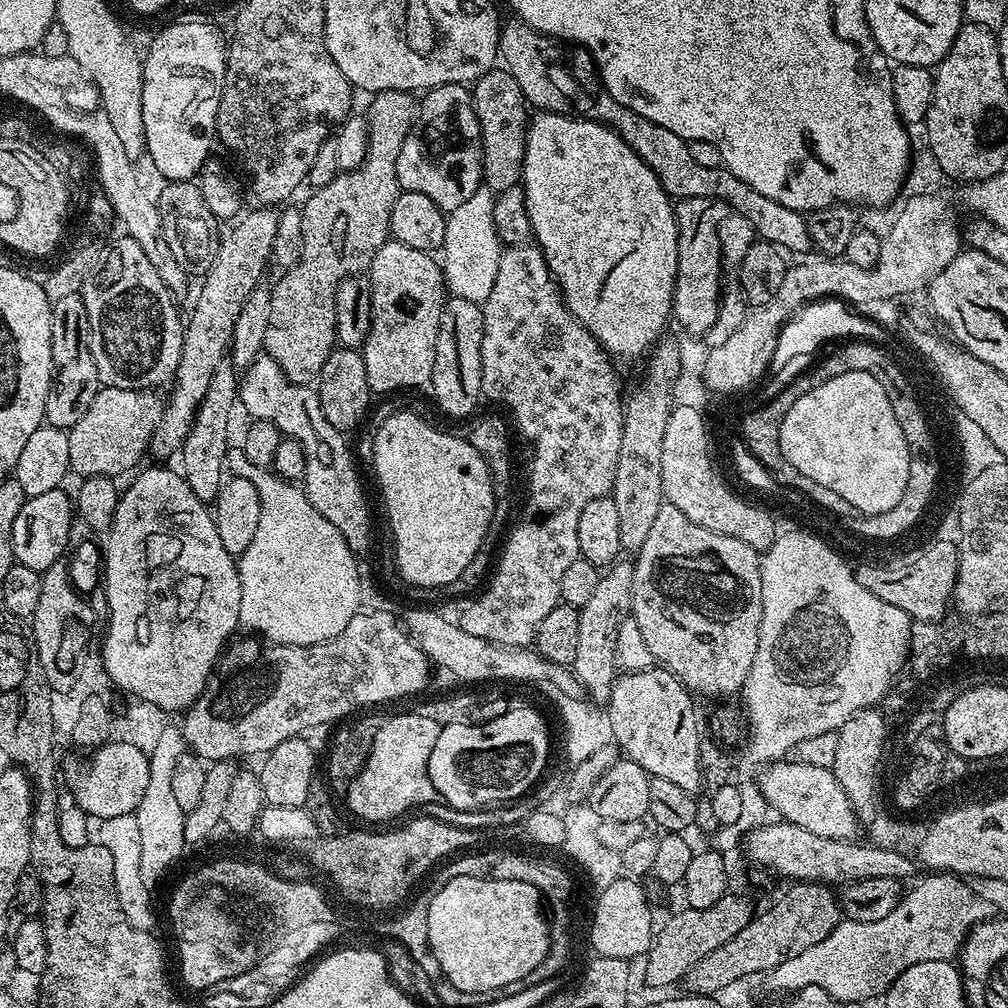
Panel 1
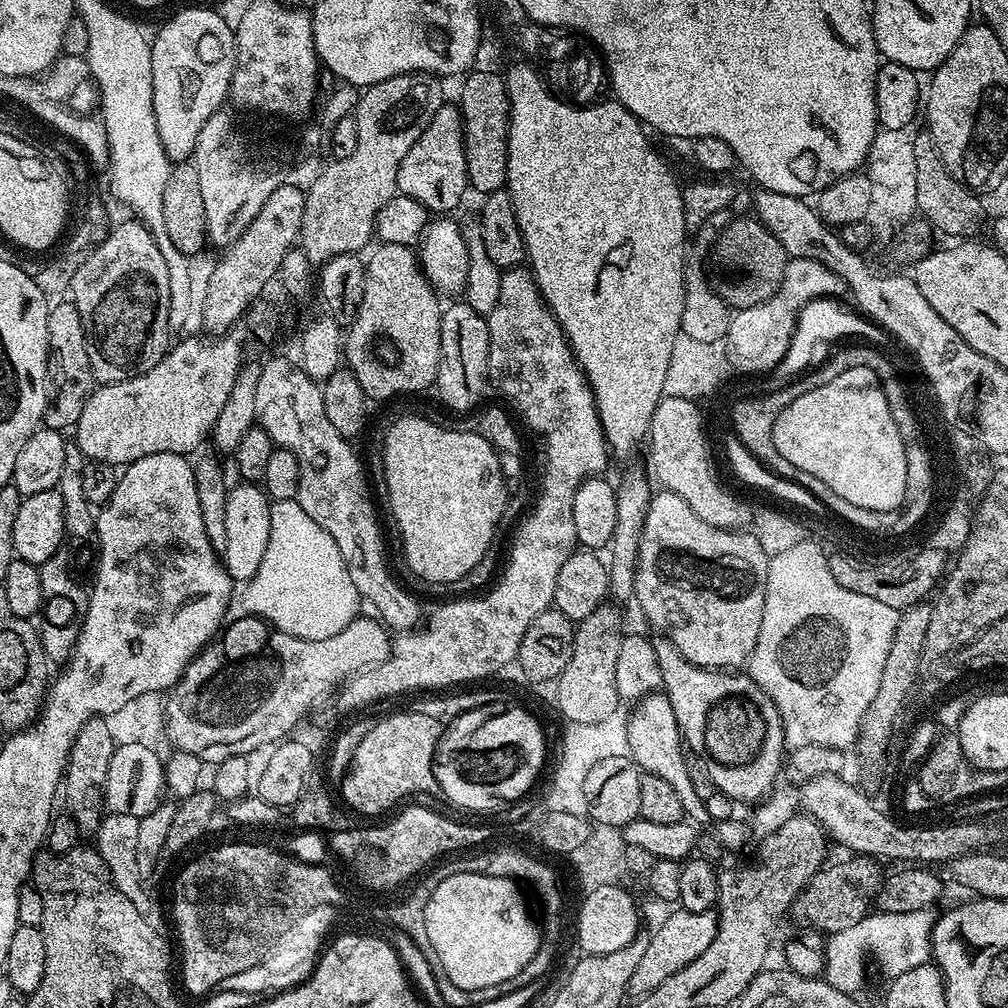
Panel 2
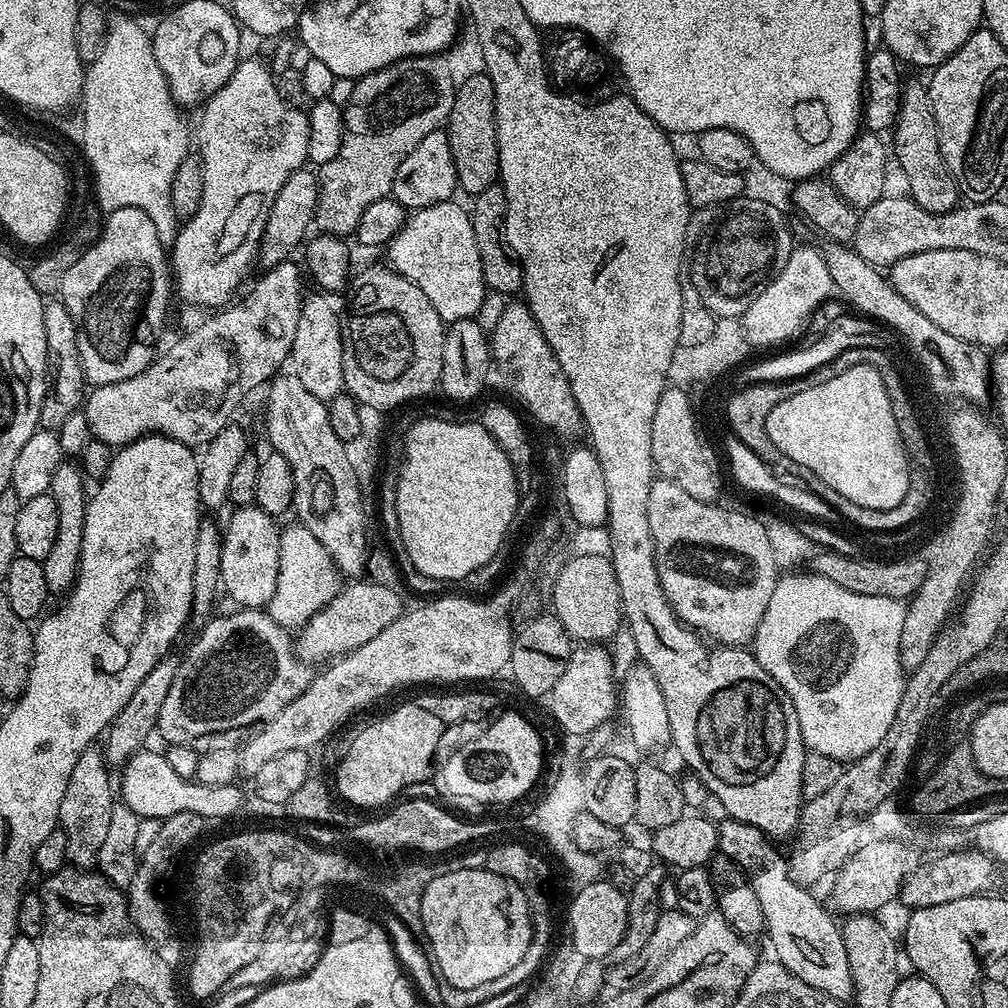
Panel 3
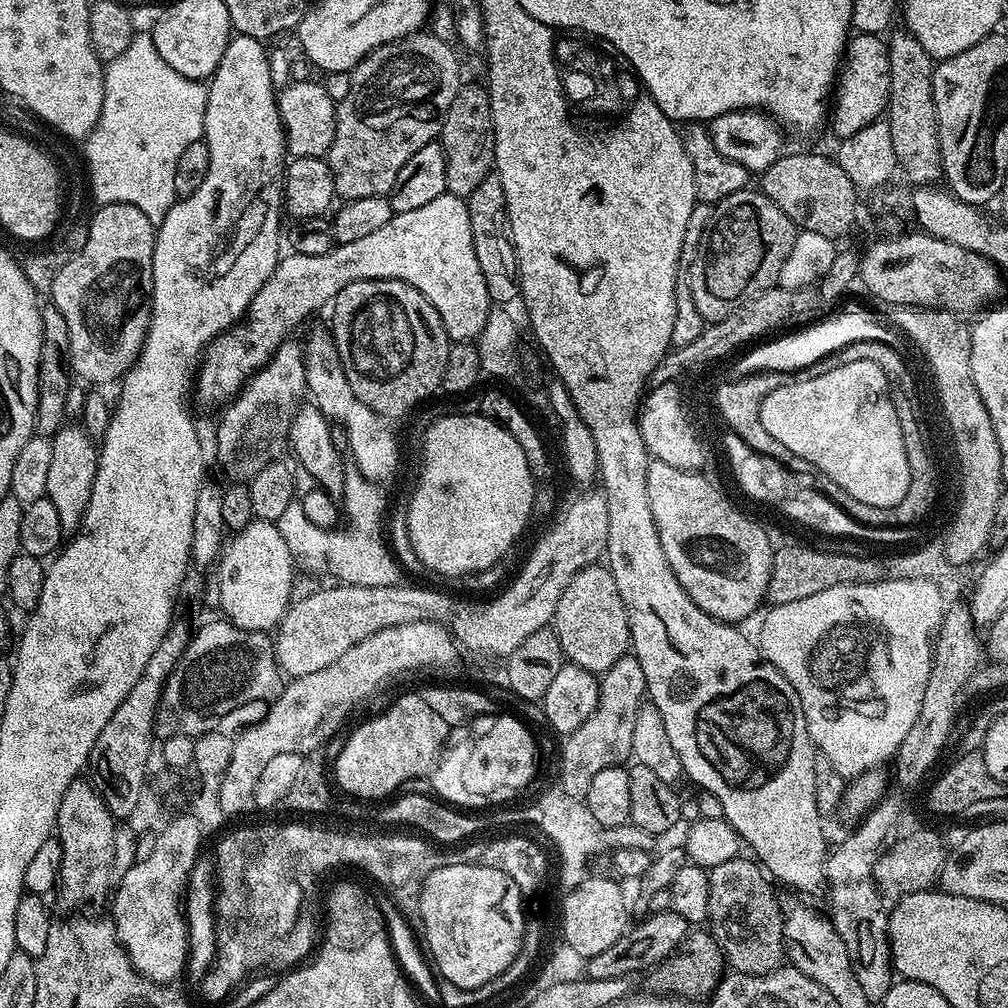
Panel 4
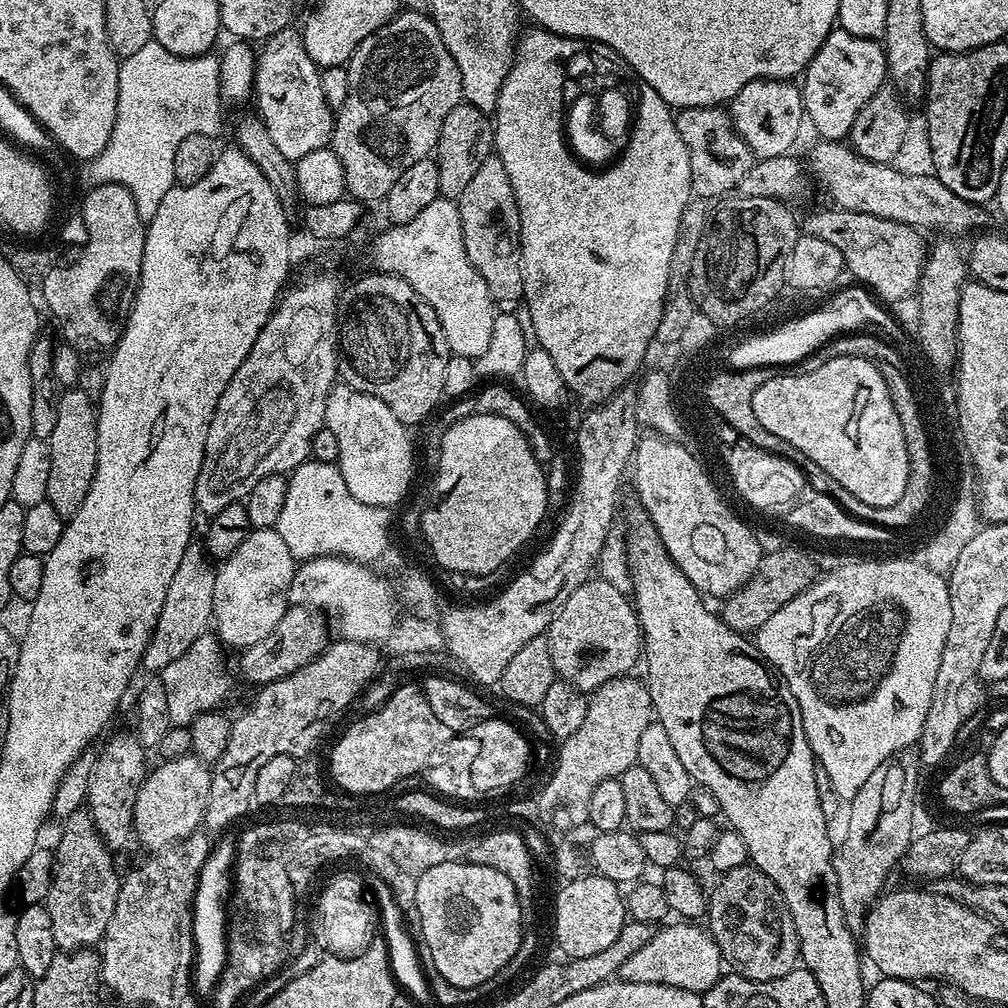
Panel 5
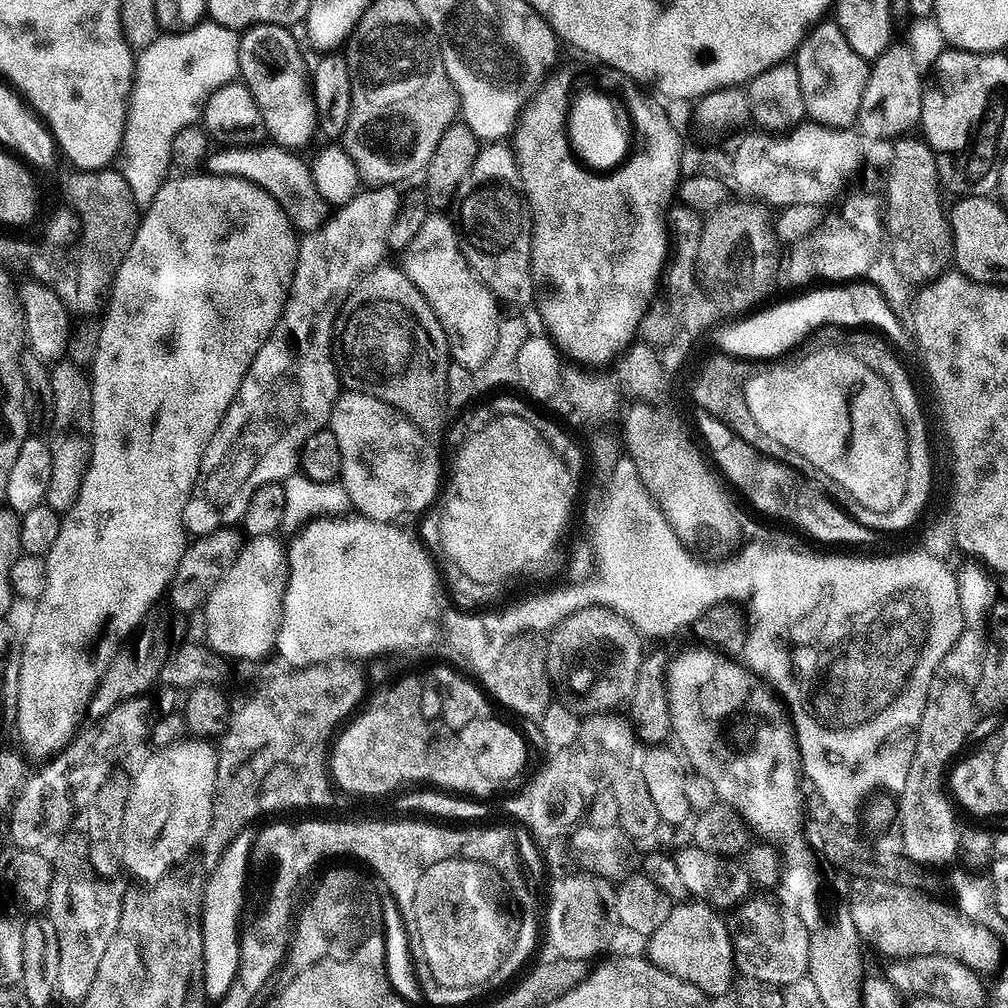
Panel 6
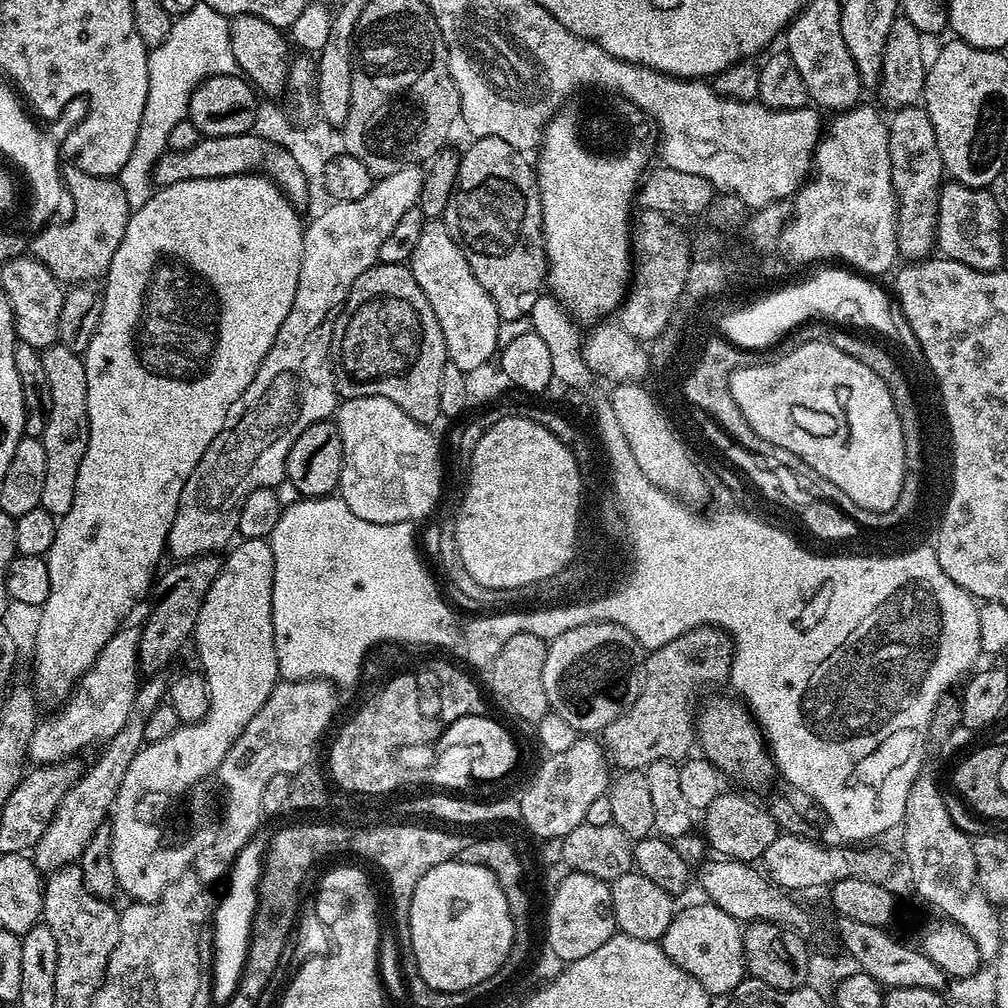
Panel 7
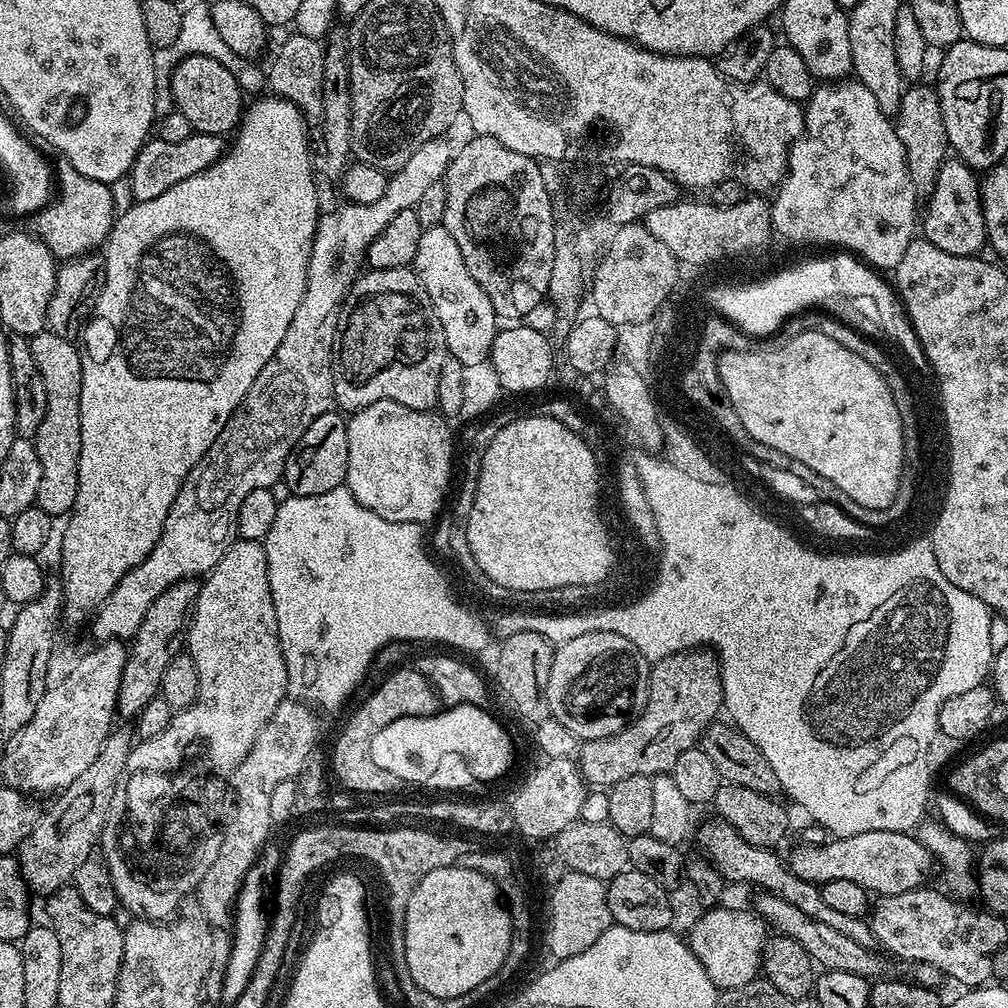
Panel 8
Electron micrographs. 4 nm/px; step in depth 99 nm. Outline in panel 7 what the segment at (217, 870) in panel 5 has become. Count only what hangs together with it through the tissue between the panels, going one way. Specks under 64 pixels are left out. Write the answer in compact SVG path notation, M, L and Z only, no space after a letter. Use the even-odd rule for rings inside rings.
M263 835L253 836L247 847L240 852L232 870L226 877L228 889L224 897L217 899L214 905L214 915L210 927L212 940L212 960L210 971L211 995L210 1000L220 1006L226 1006L238 990L238 982L244 973L244 963L248 957L248 943L252 937L252 919L256 913L256 898L260 887L260 876L265 872L266 840Z

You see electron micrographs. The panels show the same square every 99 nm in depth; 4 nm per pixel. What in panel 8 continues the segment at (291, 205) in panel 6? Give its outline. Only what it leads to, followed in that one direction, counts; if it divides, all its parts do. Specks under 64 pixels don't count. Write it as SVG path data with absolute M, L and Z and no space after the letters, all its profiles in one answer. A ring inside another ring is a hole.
M193 132L192 136L185 138L183 142L162 142L158 138L148 139L138 150L138 158L134 158L132 170L126 177L130 182L133 201L139 202L150 198L158 198L158 194L166 194L166 190L170 190L170 186L178 186L178 182L182 182L186 178L194 178L194 174L207 172L210 166L214 166L224 157L225 151L226 140L224 136L215 136L205 132Z

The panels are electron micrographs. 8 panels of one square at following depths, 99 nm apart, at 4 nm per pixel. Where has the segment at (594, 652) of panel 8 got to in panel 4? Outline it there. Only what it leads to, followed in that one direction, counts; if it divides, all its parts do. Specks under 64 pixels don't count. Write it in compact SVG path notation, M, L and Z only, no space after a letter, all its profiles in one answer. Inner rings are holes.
M594 563L570 578L570 586L566 586L562 598L558 598L554 631L565 661L582 666L582 670L587 672L602 674L610 670L618 658L629 655L632 635L626 606L606 566Z

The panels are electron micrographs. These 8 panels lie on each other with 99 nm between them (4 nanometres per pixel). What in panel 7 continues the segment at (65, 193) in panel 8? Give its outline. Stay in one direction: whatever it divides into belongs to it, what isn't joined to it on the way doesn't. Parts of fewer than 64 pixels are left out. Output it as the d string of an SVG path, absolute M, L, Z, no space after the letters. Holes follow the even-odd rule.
M70 162L63 165L62 171L64 187L70 197L70 204L72 200L72 221L68 225L62 225L61 228L41 227L37 231L40 233L34 238L31 237L30 252L33 257L45 264L61 282L67 282L67 280L72 280L70 282L92 282L96 280L92 275L92 272L96 272L96 268L102 268L107 272L104 260L112 260L112 255L118 250L118 246L126 234L130 215L130 209L126 202L126 190L122 190L119 179L86 174L86 170L78 170L78 166L74 166Z

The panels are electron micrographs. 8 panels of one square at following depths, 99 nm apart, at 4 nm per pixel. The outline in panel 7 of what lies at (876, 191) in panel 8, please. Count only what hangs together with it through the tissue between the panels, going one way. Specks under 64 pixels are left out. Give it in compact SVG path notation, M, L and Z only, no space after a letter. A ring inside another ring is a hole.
M861 102L831 117L832 125L827 125L826 135L816 146L814 171L809 175L803 188L797 192L800 197L800 218L785 233L785 255L790 260L814 260L819 265L825 262L839 262L860 274L880 278L883 272L891 273L897 267L900 256L898 250L898 218L900 204L896 201L896 191L892 181L892 158L888 149L888 120L880 117L876 108Z

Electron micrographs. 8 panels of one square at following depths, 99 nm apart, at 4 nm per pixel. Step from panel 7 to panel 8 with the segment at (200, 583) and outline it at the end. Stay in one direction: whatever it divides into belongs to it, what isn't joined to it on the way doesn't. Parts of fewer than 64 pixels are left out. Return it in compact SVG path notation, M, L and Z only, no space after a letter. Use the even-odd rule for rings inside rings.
M195 579L180 580L156 598L150 610L146 610L144 621L136 631L134 643L128 648L128 661L122 670L122 682L116 703L116 711L121 717L138 717L146 702L160 695L162 674L166 674L166 666L170 666L170 662L178 654L177 649L172 649L176 644L176 635L185 631L199 592L200 584Z

